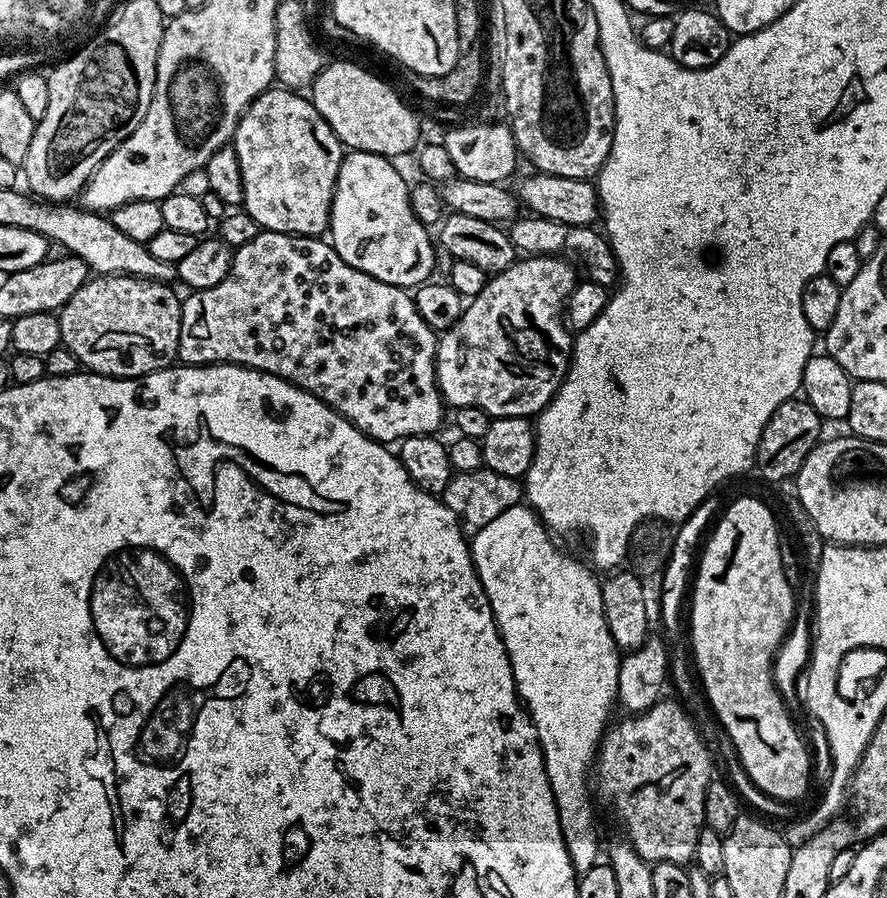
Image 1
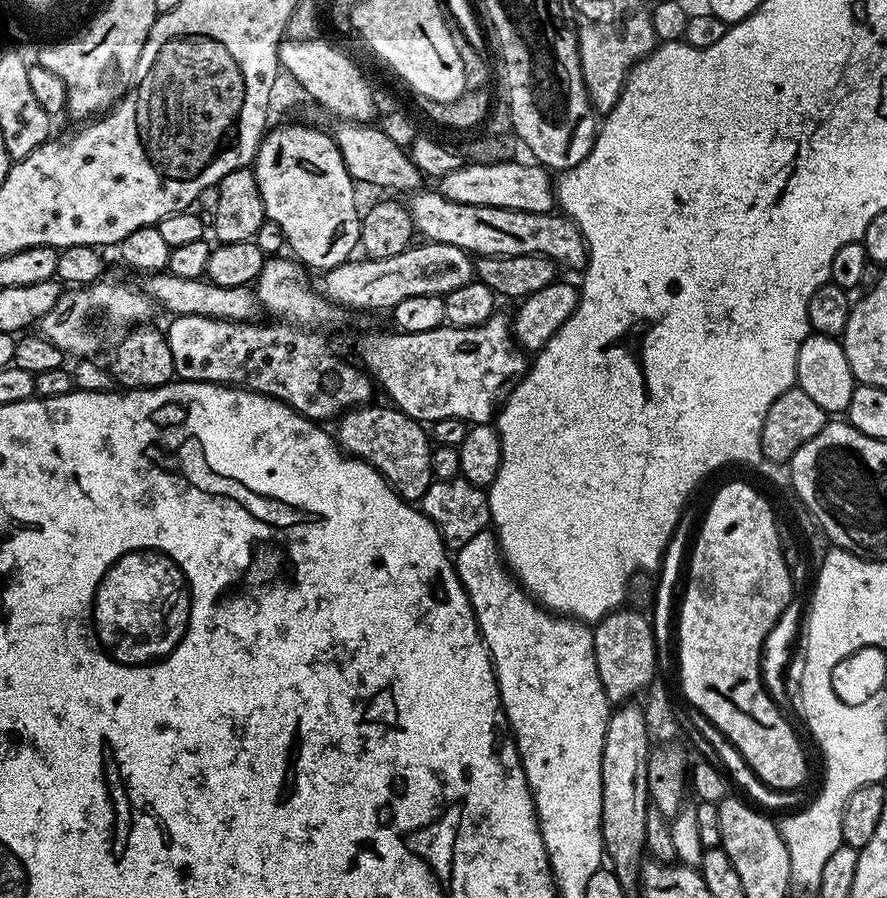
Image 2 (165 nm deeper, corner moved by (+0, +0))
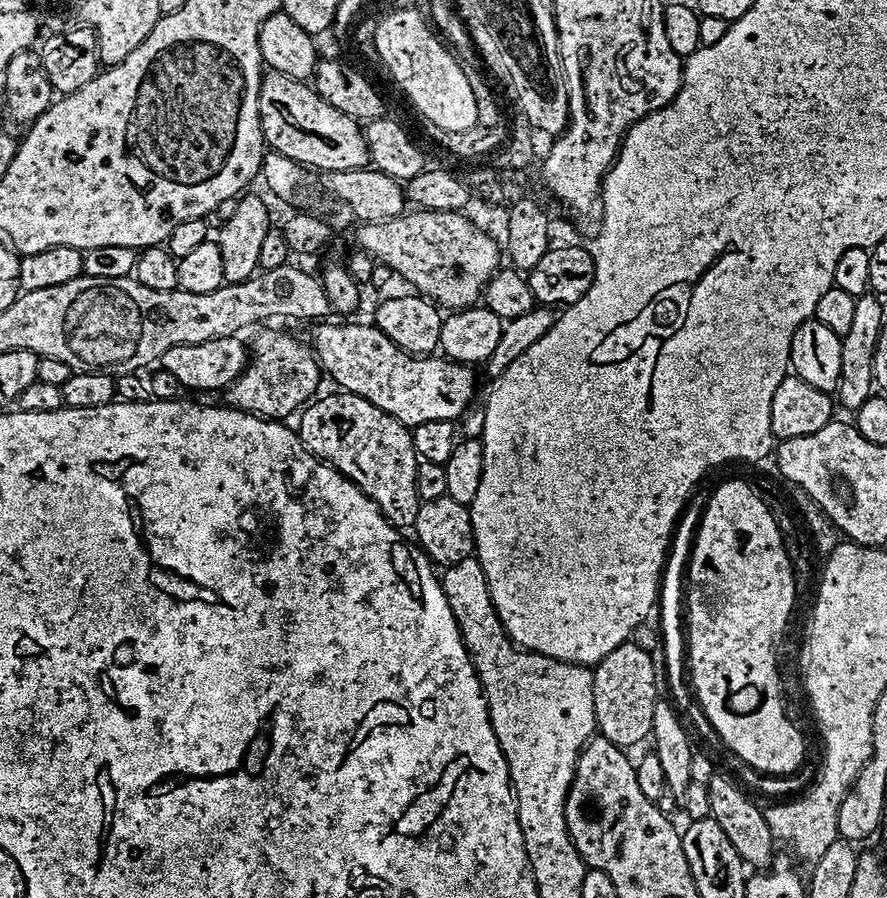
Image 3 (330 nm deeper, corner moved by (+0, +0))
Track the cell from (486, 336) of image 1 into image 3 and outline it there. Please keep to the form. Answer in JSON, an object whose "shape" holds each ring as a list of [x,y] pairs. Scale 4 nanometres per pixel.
{"shape":[[[320,322],[315,325],[316,333],[312,336],[311,347],[314,349],[315,357],[319,361],[319,366],[325,373],[328,372],[336,379],[335,387],[337,389],[353,392],[362,398],[366,398],[374,406],[378,406],[378,410],[386,410],[386,414],[390,414],[394,418],[398,418],[398,422],[407,424],[421,424],[422,422],[434,422],[435,420],[451,420],[453,422],[459,421],[463,417],[465,410],[473,403],[472,395],[476,392],[476,376],[471,367],[466,364],[459,364],[456,360],[449,360],[440,354],[413,354],[411,352],[404,352],[396,343],[390,338],[386,338],[386,334],[382,334],[382,330],[377,328],[375,323],[368,322],[368,324],[324,324],[328,322]]]}

